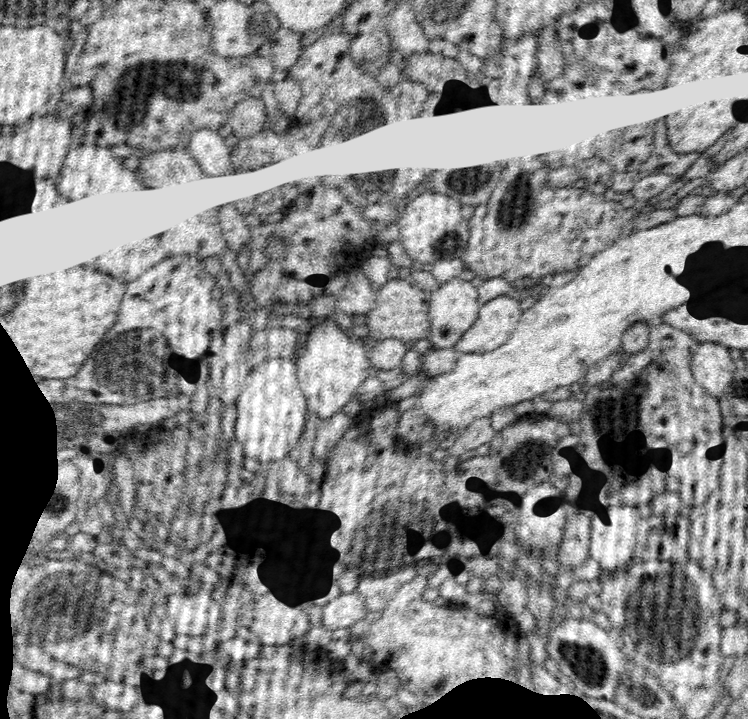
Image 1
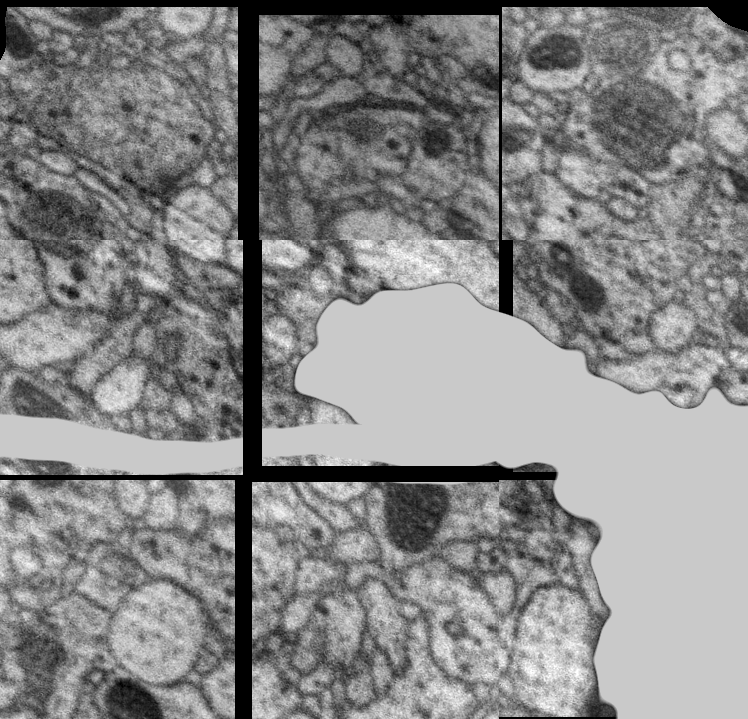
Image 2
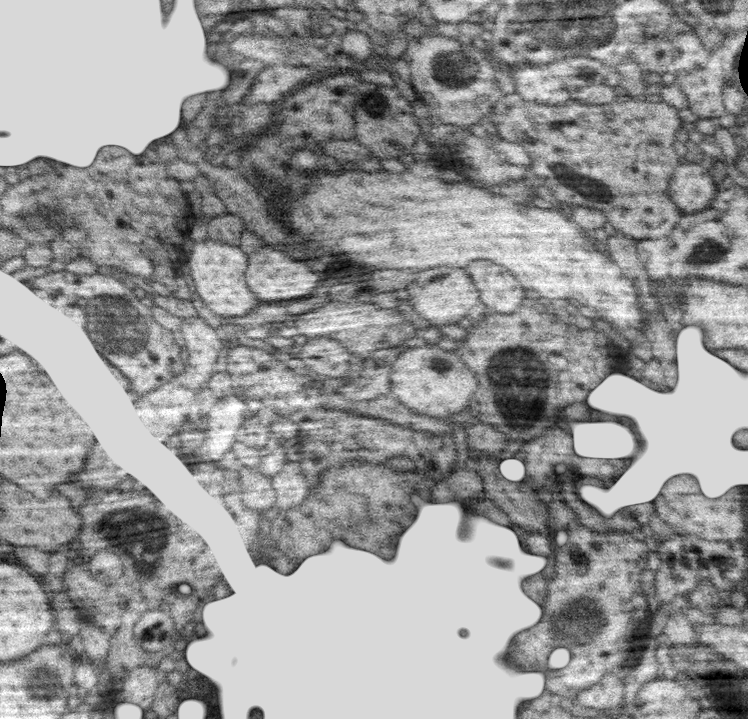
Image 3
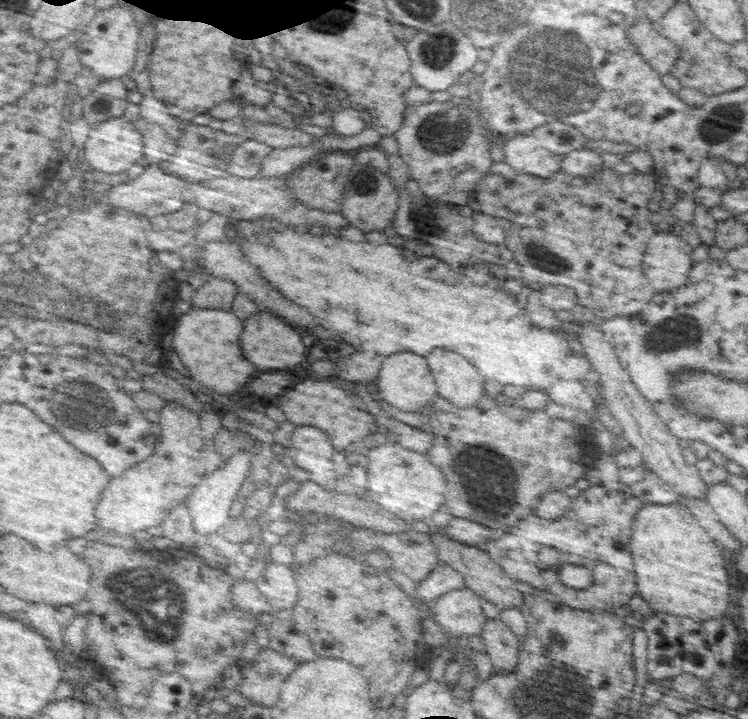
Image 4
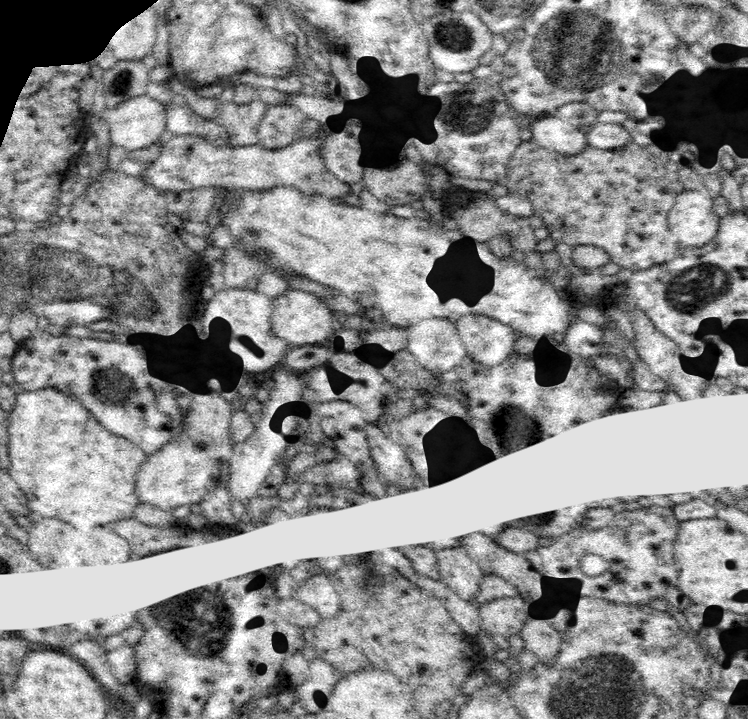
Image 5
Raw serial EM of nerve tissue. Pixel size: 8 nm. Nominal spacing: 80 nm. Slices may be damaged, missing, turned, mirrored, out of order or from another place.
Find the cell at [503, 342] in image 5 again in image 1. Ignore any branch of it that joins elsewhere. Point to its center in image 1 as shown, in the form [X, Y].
[499, 317]

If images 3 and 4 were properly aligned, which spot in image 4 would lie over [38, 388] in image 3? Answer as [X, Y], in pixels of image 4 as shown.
[36, 440]

